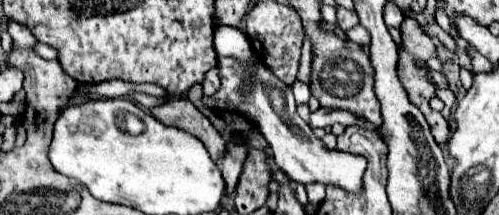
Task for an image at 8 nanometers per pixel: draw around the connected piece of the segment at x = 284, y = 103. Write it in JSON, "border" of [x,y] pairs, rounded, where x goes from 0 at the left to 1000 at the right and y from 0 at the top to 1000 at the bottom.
{"border":[[[437,265],[435,316],[443,353],[443,419],[427,447],[407,447],[407,484],[415,502],[455,502],[471,512],[487,540],[495,540],[511,586],[527,614],[531,651],[539,660],[539,688],[547,707],[551,763],[575,809],[579,837],[599,847],[607,865],[643,847],[651,865],[675,865],[691,893],[723,893],[727,884],[727,809],[735,781],[735,735],[715,726],[703,707],[683,707],[675,688],[659,698],[643,642],[627,623],[627,605],[595,540],[591,521],[591,465],[583,400],[567,391],[551,344],[535,335],[519,298],[519,353],[511,353],[511,428],[503,447],[483,447],[487,372],[495,372],[495,344],[487,335],[487,307],[463,265]]]}

